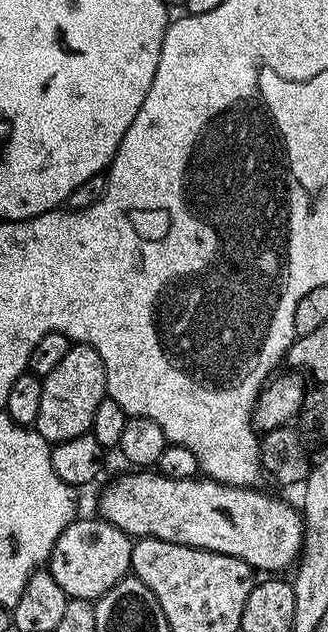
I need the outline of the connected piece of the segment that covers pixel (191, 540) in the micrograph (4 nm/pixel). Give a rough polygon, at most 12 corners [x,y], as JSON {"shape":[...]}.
{"shape":[[115,479],[102,518],[132,537],[283,573],[298,506],[255,487]]}

